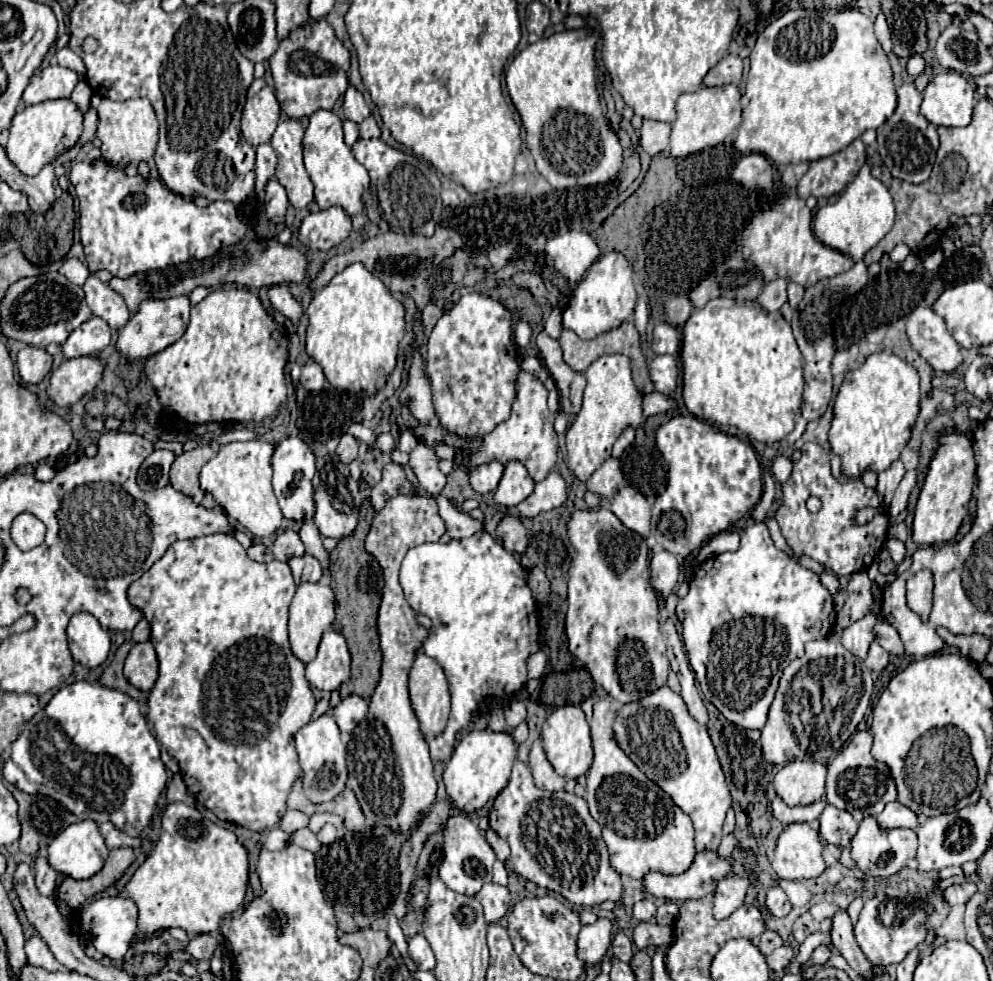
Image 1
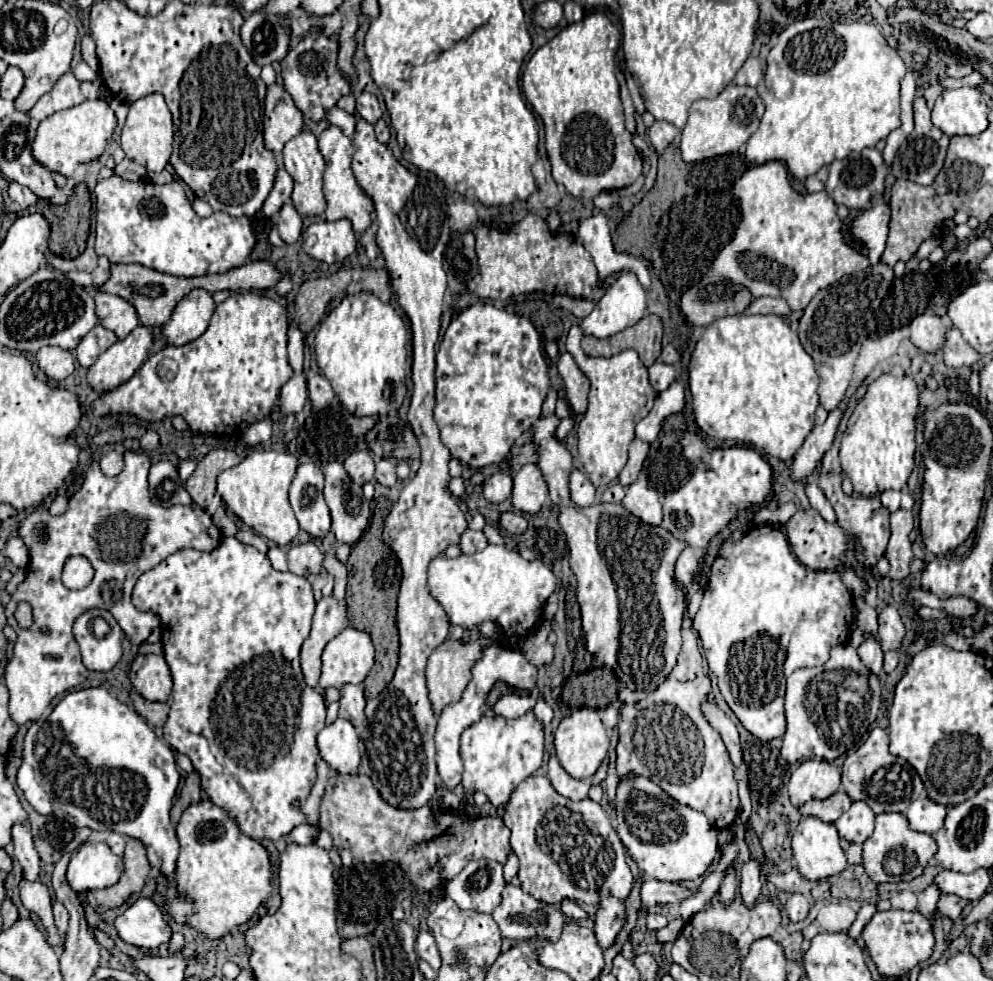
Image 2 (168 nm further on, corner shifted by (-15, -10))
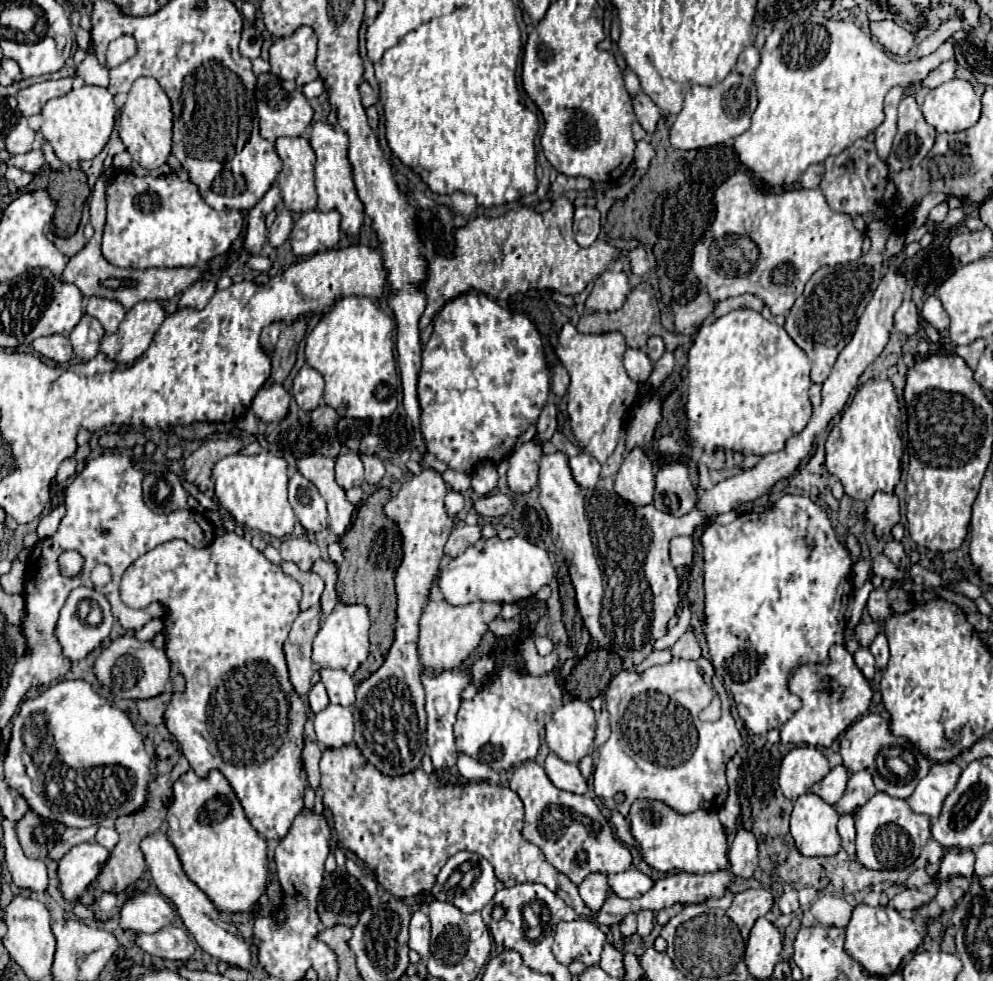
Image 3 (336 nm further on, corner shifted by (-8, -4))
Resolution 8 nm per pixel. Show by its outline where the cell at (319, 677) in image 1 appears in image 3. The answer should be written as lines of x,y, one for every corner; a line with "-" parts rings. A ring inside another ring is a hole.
338,602
314,638
314,650
312,650
314,664
318,668
340,668
346,670
348,674
354,674
368,656
368,646
370,646
368,628
370,628
370,618
366,606
362,604
346,606

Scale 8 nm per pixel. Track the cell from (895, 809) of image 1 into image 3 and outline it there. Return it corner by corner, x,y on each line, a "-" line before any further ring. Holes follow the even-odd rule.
952,762
948,766
932,766
928,776
924,776
914,794
908,798
908,804
912,812
924,814
928,818
934,818
942,810
942,802
948,796
948,792
956,786
960,776
960,764

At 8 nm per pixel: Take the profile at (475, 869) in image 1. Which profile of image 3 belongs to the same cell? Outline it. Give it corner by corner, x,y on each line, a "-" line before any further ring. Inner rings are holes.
458,852
440,870
436,884
432,888
432,894
436,900
446,900
446,902
454,904
456,908
460,908
464,914
472,914
472,912
482,910
492,900
492,896
496,894
494,884
496,884
496,874
488,860
484,860
472,852

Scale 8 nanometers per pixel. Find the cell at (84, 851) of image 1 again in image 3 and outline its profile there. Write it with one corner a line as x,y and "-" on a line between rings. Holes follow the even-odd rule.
84,842
66,852
58,862
58,878
64,898
68,902
78,900
90,882
100,874
108,858
110,852
98,842

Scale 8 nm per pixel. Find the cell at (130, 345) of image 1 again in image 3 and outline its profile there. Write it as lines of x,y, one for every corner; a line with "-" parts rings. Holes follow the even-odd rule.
214,280
196,282
186,292
182,292
178,308
196,308
196,310
202,310
208,304
208,300
212,298
214,292
216,292
216,282

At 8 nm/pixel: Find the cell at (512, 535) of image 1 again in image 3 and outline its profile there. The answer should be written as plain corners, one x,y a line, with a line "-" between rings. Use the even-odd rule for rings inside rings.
494,494
494,496
484,496
480,500
474,502
474,508
478,514
482,516
490,516
490,518
500,518
512,512
512,500
504,494

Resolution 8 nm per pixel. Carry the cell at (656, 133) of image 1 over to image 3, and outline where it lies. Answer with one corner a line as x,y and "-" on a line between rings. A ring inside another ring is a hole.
638,94
634,98
634,112
636,112
636,118
640,122
640,126
648,132
648,134
654,134
656,130
656,124
660,120
660,110
658,106
646,96
646,94

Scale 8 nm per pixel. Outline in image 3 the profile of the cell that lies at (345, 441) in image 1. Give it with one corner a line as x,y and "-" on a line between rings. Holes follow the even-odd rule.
348,452
336,458
336,482
344,490
350,490
352,486
360,486
364,482
364,464
358,454

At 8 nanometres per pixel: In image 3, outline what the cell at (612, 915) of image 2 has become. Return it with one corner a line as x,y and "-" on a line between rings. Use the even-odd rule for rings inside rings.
590,874
578,886
578,890
580,890
580,896
586,902
586,906
596,914
604,906
606,898
608,898
608,890
610,890
608,878
604,874

